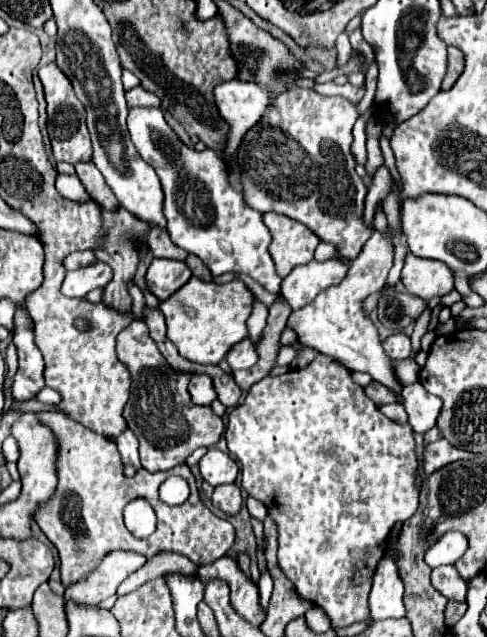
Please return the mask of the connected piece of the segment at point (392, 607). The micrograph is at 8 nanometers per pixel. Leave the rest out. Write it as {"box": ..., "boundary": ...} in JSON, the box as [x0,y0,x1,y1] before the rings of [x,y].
{"box":[368,555,404,620],"boundary":[[[385,555],[374,574],[372,592],[368,596],[370,620],[402,618],[404,616],[402,594],[404,586],[398,580],[396,565],[392,558]]]}

